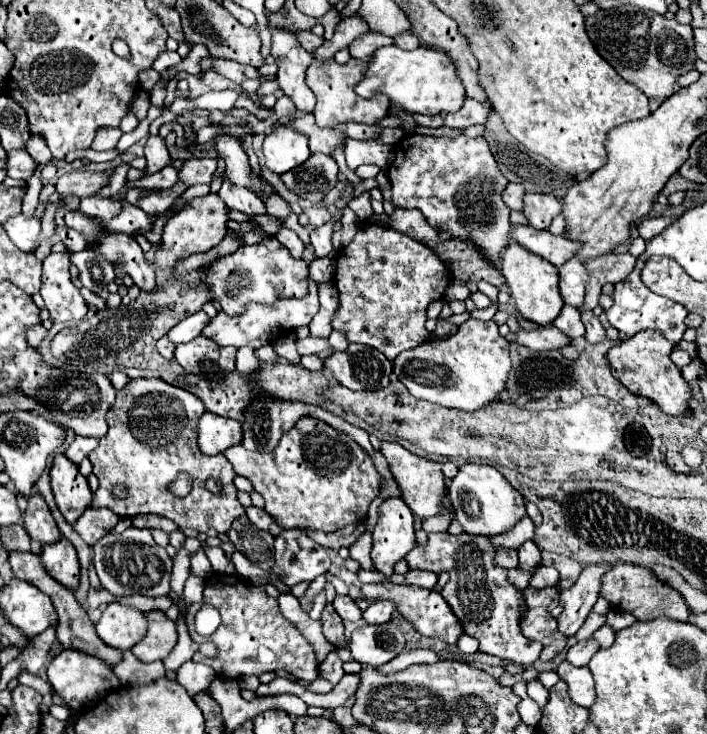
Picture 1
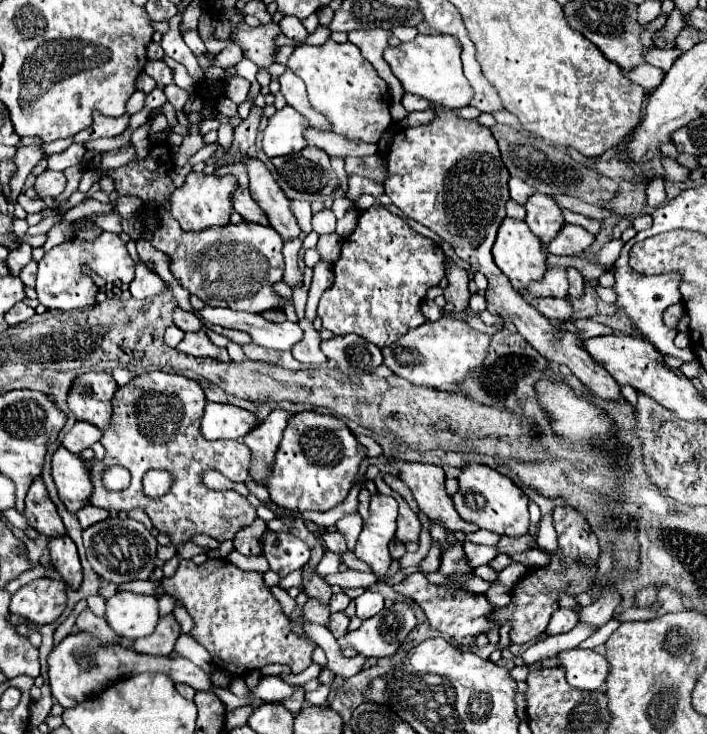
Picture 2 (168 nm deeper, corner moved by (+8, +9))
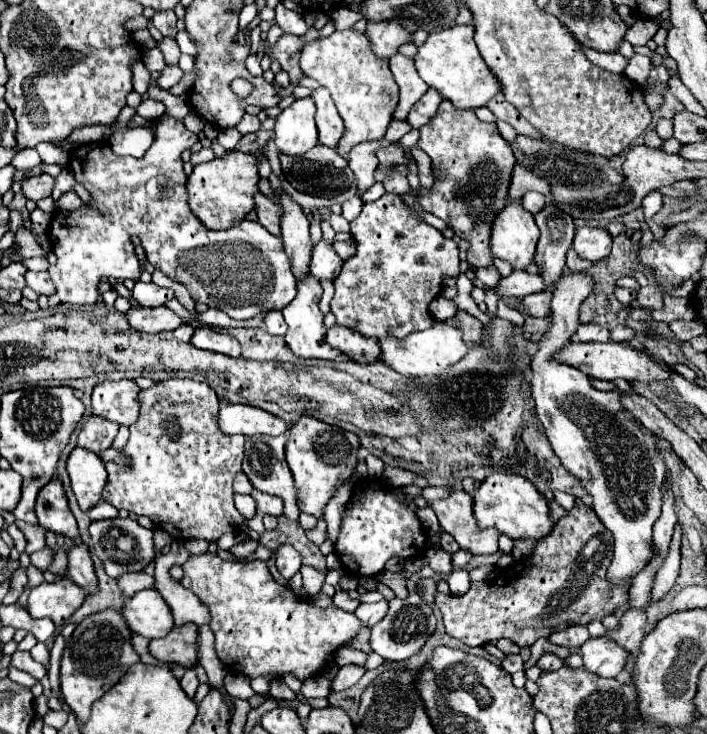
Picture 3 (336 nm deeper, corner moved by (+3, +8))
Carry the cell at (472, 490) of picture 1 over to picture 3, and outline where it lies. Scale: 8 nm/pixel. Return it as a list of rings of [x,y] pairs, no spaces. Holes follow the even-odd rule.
[[[496,472],[490,474],[472,494],[474,498],[474,514],[480,528],[496,528],[498,532],[510,534],[534,534],[534,540],[546,538],[552,532],[552,518],[546,498],[536,490],[536,486],[518,476]]]

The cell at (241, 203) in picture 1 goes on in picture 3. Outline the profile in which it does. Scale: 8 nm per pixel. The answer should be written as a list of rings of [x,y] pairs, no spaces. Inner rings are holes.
[[[256,194],[256,212],[258,212],[258,222],[268,228],[270,234],[280,236],[280,218],[282,210],[278,204],[274,204],[270,198],[264,194]]]

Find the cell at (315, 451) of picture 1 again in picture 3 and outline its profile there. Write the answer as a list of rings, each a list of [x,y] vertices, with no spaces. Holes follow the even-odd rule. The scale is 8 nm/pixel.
[[[300,416],[300,420],[288,430],[286,462],[296,482],[298,506],[302,512],[312,514],[316,518],[322,516],[322,510],[328,504],[328,500],[334,496],[336,488],[354,474],[358,464],[356,460],[358,448],[360,442],[356,434],[324,424],[312,416]]]

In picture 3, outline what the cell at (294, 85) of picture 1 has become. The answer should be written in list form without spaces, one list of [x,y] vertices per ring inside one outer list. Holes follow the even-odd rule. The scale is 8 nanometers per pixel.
[[[318,88],[318,90],[314,90],[312,98],[318,108],[316,110],[316,126],[318,126],[318,134],[320,134],[320,144],[336,148],[344,134],[344,122],[332,102],[332,96],[328,94],[328,90]]]

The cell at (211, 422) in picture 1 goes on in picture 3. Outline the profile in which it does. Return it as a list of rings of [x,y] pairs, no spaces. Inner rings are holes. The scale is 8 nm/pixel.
[[[224,404],[220,408],[218,424],[224,434],[242,434],[242,436],[254,436],[254,434],[280,436],[288,430],[288,424],[282,418],[262,408],[244,404]]]

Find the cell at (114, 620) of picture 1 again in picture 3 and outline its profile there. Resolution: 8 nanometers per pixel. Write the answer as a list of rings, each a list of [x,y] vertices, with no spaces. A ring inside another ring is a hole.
[[[142,590],[124,604],[124,618],[134,634],[146,638],[164,638],[172,628],[172,612],[156,590]]]

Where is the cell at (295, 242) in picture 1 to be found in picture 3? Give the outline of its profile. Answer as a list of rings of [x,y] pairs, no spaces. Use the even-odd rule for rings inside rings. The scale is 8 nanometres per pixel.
[[[306,276],[298,282],[298,294],[296,298],[282,310],[286,324],[288,324],[288,332],[286,332],[286,344],[290,346],[290,350],[302,358],[324,358],[324,360],[336,360],[342,352],[328,346],[326,342],[326,328],[324,328],[324,314],[318,308],[318,302],[322,298],[322,286],[316,278]]]

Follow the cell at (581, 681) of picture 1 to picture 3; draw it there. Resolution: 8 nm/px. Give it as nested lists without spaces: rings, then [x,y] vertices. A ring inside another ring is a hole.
[[[590,638],[578,652],[584,658],[584,668],[604,678],[616,678],[630,656],[628,650],[610,638]]]

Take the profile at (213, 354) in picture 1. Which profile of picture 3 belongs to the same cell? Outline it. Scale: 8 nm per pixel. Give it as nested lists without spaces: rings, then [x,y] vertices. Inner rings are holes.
[[[202,326],[194,332],[192,336],[192,344],[202,348],[202,350],[212,350],[212,352],[220,352],[220,354],[228,354],[232,358],[240,356],[240,342],[220,330],[214,330],[210,326]]]

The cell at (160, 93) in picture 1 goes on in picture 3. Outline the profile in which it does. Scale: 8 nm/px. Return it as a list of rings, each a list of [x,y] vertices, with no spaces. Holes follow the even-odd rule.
[[[136,62],[136,66],[132,66],[132,74],[134,74],[134,90],[138,94],[146,94],[148,86],[150,86],[150,72],[146,70],[146,66],[142,62]]]

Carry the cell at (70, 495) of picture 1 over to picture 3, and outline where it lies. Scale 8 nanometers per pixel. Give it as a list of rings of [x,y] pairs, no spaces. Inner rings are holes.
[[[74,448],[68,458],[68,474],[80,508],[90,510],[96,506],[108,480],[102,458],[84,448]]]

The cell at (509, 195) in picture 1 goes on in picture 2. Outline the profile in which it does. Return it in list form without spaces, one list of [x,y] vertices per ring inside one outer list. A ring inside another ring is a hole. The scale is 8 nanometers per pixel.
[[[511,177],[511,179],[509,179],[509,193],[511,193],[511,199],[513,199],[513,201],[517,201],[517,203],[523,205],[523,203],[527,201],[527,197],[529,197],[531,193],[535,193],[535,189],[529,187],[527,183],[523,183],[521,179]]]

